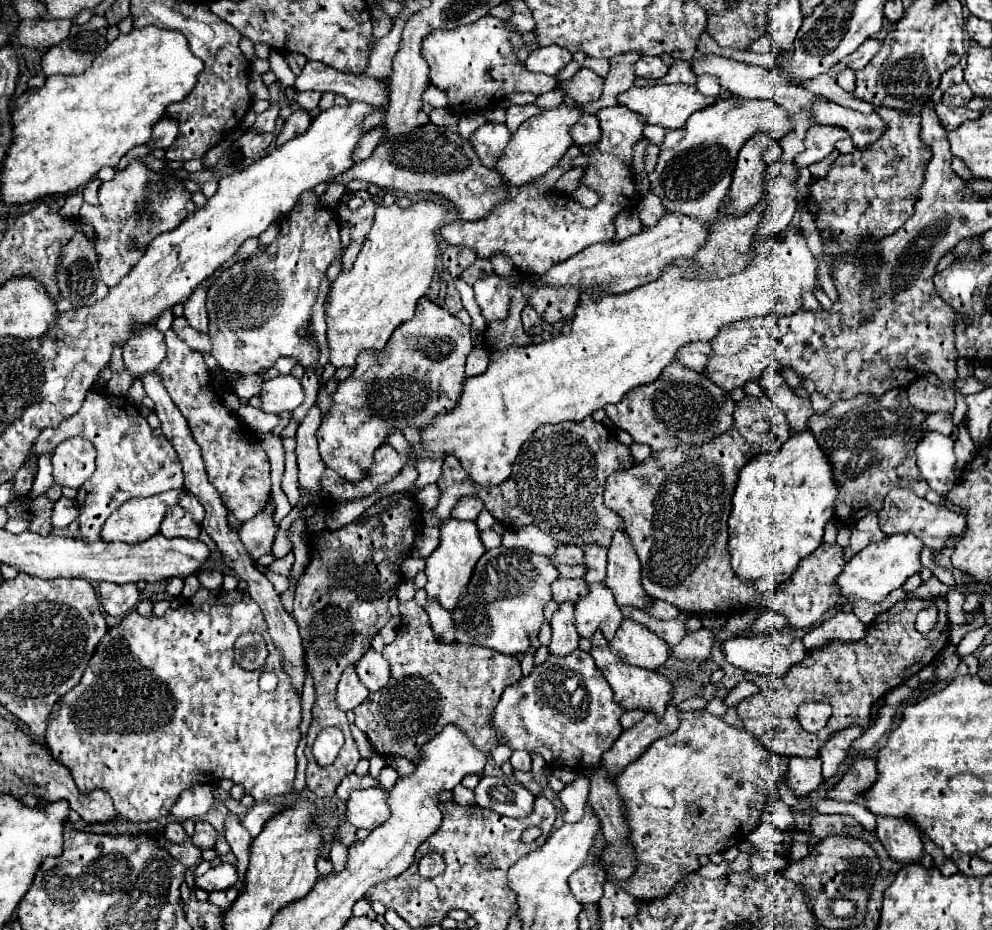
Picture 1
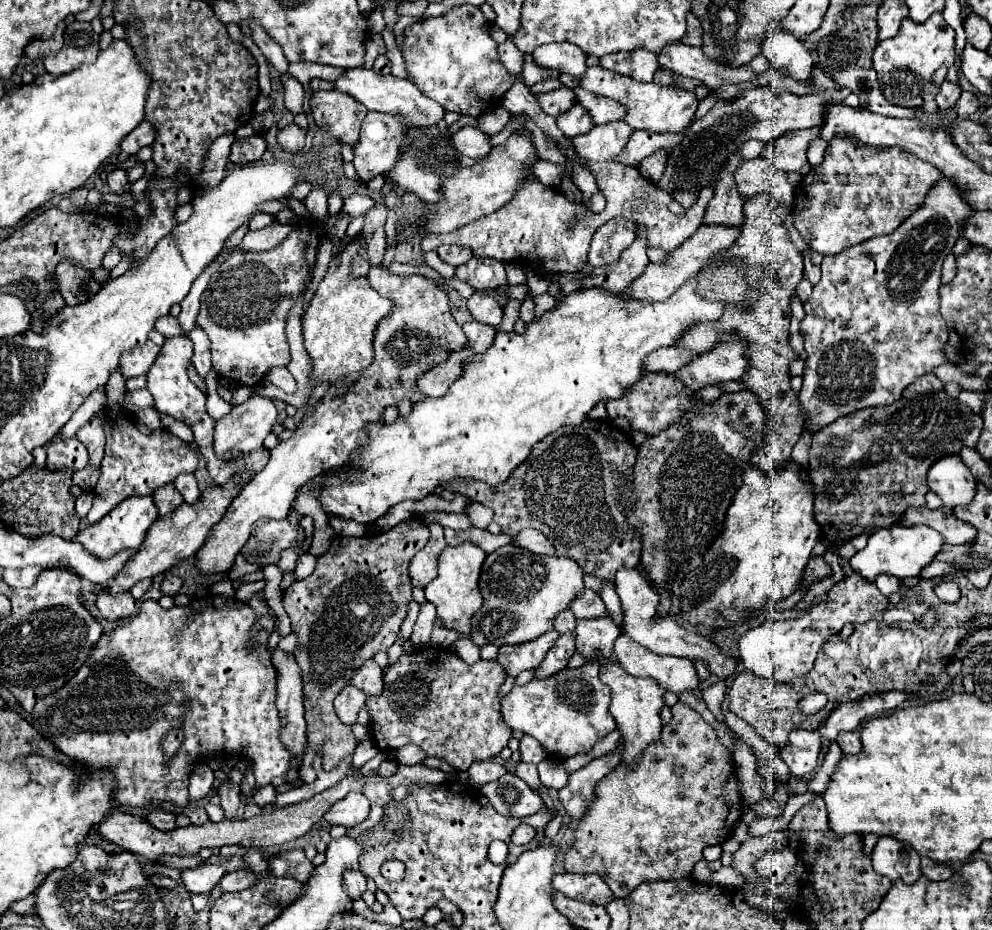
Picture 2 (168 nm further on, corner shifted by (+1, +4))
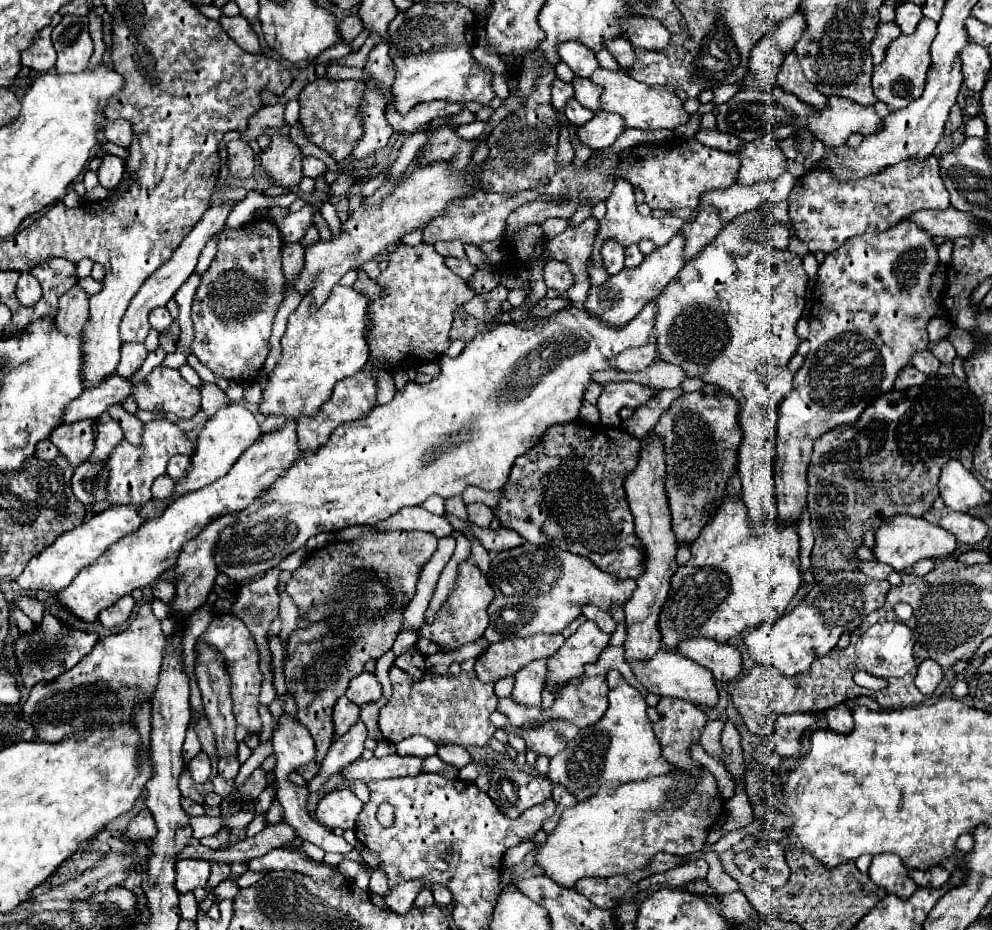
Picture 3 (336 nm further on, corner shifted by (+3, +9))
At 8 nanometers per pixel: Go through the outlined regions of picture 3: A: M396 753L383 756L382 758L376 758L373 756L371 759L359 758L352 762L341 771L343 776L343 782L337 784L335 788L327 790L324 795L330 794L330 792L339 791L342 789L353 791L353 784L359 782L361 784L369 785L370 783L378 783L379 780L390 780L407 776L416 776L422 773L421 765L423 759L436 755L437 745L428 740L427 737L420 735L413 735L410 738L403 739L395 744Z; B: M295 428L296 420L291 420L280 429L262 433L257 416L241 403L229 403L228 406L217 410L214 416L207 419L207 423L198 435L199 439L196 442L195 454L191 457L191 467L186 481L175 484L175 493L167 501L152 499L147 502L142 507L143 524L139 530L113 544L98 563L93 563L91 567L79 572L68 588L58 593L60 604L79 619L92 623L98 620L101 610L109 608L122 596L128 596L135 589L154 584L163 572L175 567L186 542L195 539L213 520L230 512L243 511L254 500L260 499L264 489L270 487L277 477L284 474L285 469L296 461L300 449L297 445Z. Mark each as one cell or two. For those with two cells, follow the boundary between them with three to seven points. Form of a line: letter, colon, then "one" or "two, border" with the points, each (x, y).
A: two, border (396, 753), (415, 755), (422, 759)
B: two, border (261, 432), (223, 475), (210, 483), (180, 494), (158, 515), (143, 521)

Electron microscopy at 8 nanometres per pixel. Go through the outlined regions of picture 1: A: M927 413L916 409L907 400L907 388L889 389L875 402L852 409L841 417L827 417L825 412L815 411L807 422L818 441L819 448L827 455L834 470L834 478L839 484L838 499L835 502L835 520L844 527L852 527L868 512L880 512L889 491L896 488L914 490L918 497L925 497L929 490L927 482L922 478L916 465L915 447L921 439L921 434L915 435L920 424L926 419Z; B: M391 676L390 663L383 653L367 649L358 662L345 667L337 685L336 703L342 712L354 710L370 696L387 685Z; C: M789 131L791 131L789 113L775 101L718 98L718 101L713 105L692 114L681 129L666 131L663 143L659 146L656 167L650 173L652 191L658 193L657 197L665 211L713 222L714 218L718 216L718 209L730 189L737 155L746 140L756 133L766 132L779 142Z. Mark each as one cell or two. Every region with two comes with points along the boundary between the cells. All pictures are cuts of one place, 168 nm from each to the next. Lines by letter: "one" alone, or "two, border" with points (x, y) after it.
A: one
B: two, border (355, 664), (355, 672), (359, 680), (371, 691)
C: one

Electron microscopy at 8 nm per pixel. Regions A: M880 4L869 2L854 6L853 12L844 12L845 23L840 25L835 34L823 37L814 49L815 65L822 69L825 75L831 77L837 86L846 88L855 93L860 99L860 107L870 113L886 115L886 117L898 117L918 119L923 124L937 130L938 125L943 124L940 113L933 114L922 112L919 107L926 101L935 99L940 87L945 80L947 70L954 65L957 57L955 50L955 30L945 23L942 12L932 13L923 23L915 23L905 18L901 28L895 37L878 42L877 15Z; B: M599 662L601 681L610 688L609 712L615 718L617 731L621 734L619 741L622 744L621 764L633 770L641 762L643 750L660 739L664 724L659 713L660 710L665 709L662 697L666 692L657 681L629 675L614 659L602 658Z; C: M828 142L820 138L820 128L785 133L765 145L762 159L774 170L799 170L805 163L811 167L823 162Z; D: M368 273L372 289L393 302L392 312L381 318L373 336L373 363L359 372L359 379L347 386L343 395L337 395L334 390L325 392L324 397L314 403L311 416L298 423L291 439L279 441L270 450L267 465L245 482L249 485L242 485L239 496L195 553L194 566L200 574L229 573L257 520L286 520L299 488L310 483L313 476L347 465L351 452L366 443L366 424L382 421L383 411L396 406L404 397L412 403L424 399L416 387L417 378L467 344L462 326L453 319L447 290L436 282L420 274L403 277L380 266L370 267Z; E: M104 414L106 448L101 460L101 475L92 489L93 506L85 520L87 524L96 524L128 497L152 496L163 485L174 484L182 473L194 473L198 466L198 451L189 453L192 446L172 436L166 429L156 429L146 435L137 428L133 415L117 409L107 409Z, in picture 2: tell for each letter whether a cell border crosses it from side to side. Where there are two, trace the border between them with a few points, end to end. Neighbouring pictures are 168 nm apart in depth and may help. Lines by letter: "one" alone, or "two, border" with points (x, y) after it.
A: two, border (878, 42), (873, 49), (872, 64), (882, 94), (892, 104), (918, 109)
B: one
C: two, border (819, 138), (815, 138), (806, 148), (805, 158), (807, 160)
D: one
E: one

